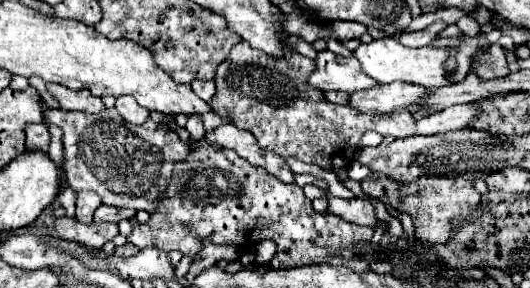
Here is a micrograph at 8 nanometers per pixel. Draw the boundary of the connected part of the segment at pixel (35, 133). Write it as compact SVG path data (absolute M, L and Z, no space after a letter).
M30 123L26 125L26 149L28 151L48 151L50 133L46 123Z

